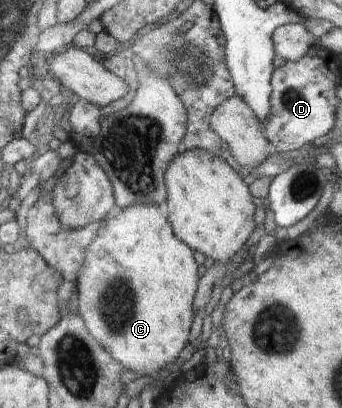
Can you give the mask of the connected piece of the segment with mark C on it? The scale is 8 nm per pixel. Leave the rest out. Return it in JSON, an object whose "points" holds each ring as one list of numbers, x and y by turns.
{"points":[[136,203,116,217,108,215,100,220,100,227,86,250,76,281,74,304,92,339,116,363,138,375,157,376,156,371,176,361,190,339,190,327,197,321,192,303,198,280,198,263,193,250,174,237,170,223,160,209]]}

